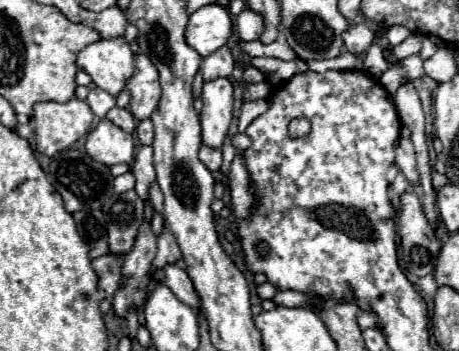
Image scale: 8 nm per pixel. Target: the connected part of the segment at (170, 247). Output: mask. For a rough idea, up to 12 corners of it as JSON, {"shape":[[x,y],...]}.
{"shape":[[165,229],[157,237],[157,257],[149,275],[157,267],[167,267],[181,259],[175,237]]}

